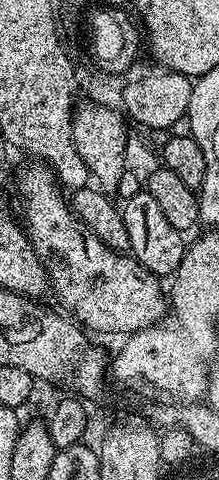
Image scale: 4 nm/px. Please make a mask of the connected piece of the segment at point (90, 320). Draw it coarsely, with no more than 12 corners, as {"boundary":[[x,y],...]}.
{"boundary":[[53,169],[21,172],[52,295],[90,333],[161,323],[167,292],[74,214]]}

